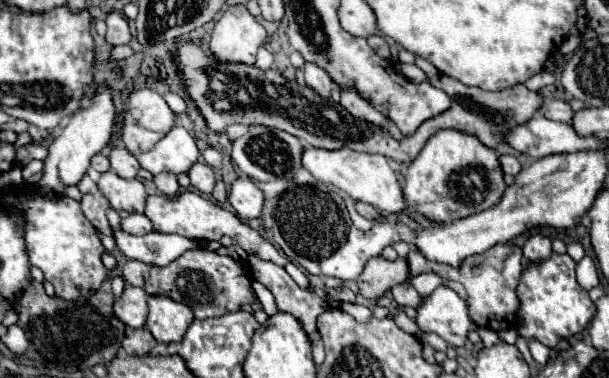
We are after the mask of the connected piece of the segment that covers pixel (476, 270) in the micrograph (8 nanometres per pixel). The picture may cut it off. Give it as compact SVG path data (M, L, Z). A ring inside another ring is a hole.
M495 245L491 247L487 253L483 255L473 255L469 259L463 261L461 269L453 269L449 265L441 265L441 263L433 263L427 261L419 251L411 251L409 253L409 275L407 275L407 283L411 283L411 279L415 275L421 273L437 273L443 279L449 281L459 281L465 291L467 291L467 305L469 305L469 315L473 319L473 323L477 323L479 327L487 327L493 331L501 331L507 327L517 327L517 307L519 307L519 297L517 297L517 283L521 277L521 251L517 251L517 267L503 267L505 261L515 253L513 245ZM491 259L491 265L485 265Z

